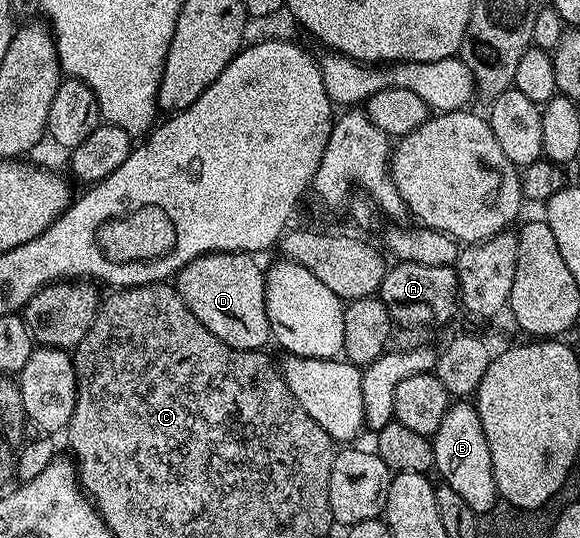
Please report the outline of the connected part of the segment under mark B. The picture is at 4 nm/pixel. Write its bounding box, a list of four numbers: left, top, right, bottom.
[431,403,498,514]

